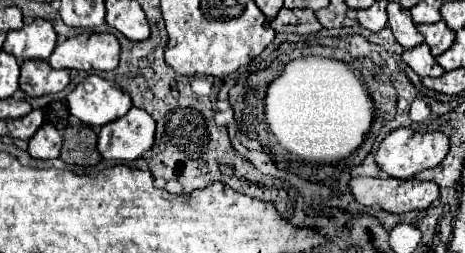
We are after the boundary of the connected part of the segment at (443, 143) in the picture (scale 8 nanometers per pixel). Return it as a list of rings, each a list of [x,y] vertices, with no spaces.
[[[398,128],[382,140],[374,160],[380,166],[380,170],[384,170],[388,176],[408,180],[408,178],[414,178],[422,170],[436,168],[444,160],[446,154],[448,154],[448,138],[442,132],[420,134],[420,132],[414,132],[410,128]]]

